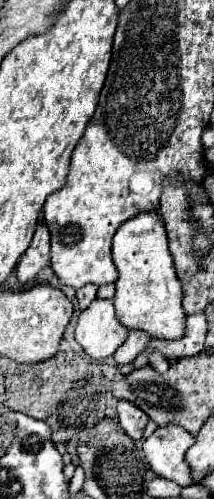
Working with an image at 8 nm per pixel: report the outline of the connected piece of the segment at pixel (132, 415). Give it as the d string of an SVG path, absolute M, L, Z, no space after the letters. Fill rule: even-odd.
M121 400L117 404L117 418L119 418L119 424L129 438L133 438L133 440L143 438L143 430L149 422L149 416L143 410L139 410L135 404L131 404L127 400Z

